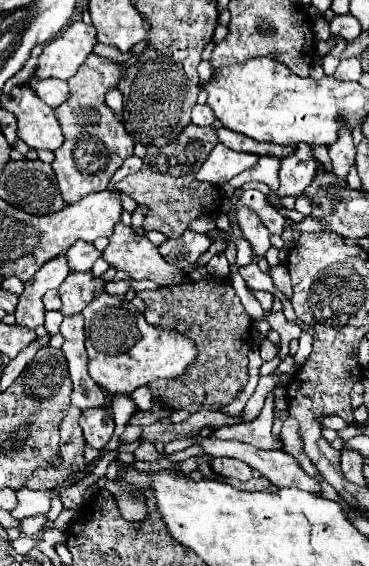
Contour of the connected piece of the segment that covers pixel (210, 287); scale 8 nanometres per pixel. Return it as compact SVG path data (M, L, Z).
M209 276L187 286L141 290L137 296L145 302L145 318L155 326L175 328L187 334L197 350L199 358L191 372L175 380L151 382L153 398L171 410L221 410L227 406L247 384L247 352L251 348L251 316L245 312L239 296L235 294L229 278Z

